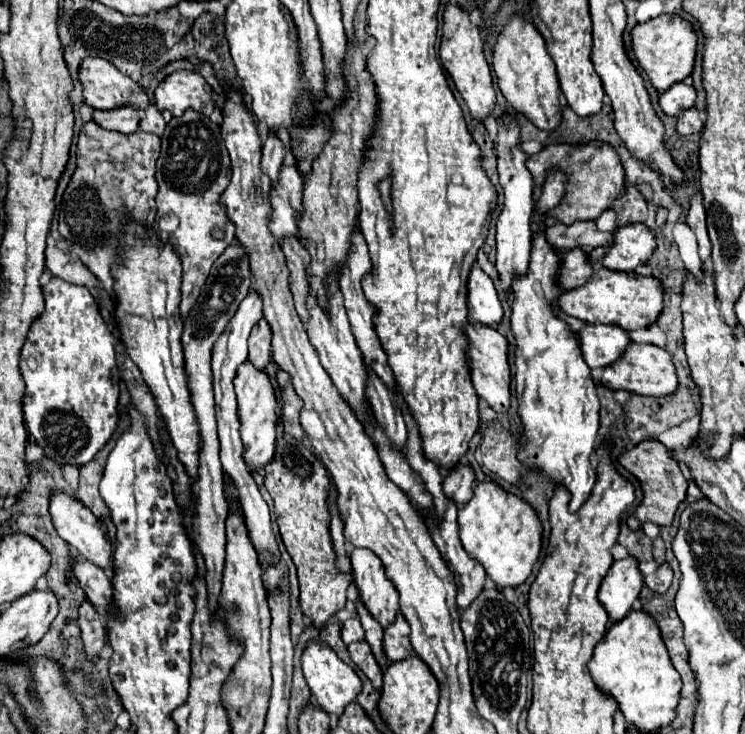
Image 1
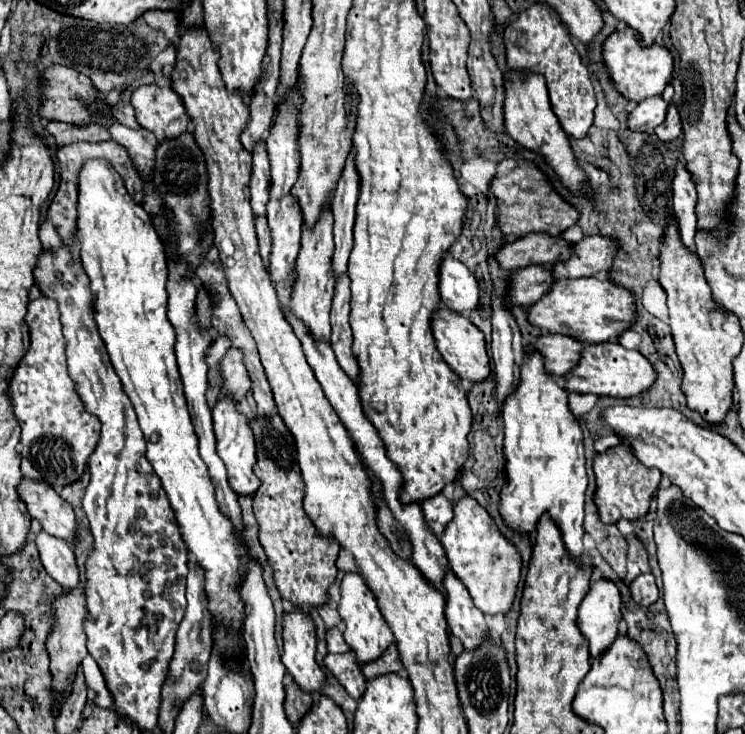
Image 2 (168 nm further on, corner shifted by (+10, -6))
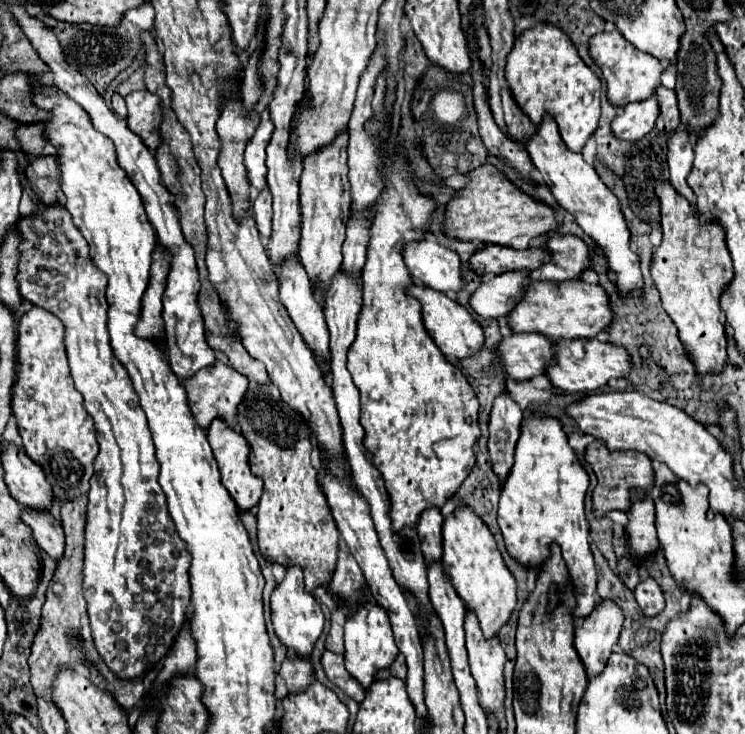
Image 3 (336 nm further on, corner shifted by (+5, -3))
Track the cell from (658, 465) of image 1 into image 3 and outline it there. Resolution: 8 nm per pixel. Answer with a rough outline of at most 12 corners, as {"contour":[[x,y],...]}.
{"contour":[[595,440],[585,460],[597,474],[593,510],[631,508],[653,486],[641,452],[613,452]]}

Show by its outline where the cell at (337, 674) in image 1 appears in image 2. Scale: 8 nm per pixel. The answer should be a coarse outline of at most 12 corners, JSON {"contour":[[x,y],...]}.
{"contour":[[304,609],[282,615],[282,663],[304,691],[326,677],[314,659],[316,625]]}

